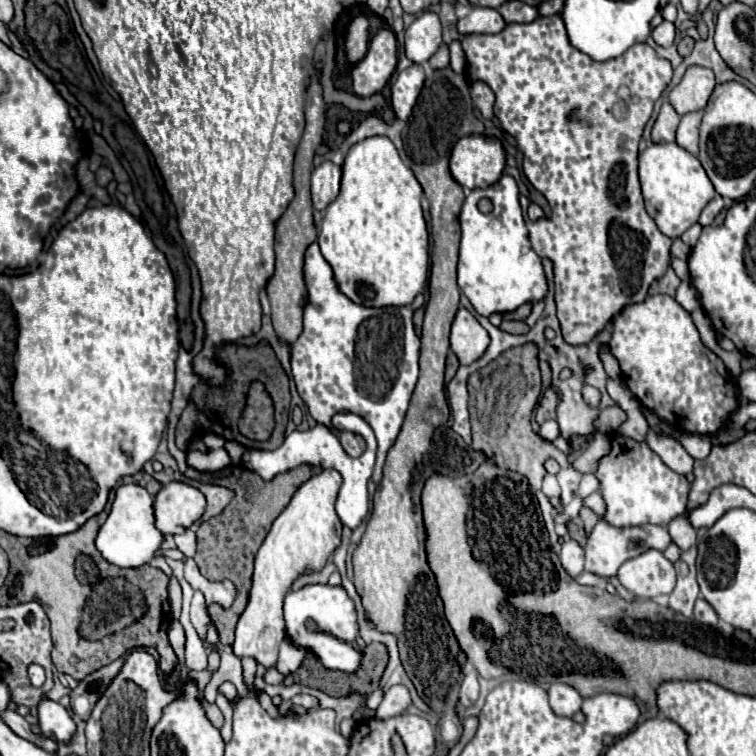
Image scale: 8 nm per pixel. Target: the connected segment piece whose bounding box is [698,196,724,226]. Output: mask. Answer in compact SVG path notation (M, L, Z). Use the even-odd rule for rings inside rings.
M716 196L704 210L702 210L702 214L700 214L700 226L708 226L708 224L712 224L712 220L714 220L714 216L720 212L724 208L724 200L720 198L720 196Z

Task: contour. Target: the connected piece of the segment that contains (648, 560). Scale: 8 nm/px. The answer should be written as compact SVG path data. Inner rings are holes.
M648 550L628 562L618 570L620 584L640 598L654 598L660 594L670 594L676 586L676 572L662 552Z

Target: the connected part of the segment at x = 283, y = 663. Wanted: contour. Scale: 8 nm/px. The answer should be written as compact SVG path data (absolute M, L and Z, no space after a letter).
M285 637L280 644L280 656L276 662L276 670L282 674L292 674L294 670L300 668L302 660L304 660L302 648L292 644L291 640Z

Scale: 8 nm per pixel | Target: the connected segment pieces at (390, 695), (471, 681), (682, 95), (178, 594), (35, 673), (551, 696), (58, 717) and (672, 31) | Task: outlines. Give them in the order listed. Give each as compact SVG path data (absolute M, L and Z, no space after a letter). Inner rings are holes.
M396 684L386 690L384 700L376 710L376 716L378 718L392 718L392 716L404 714L410 706L412 706L412 698L410 698L408 688L402 684Z
M468 674L460 688L460 704L464 708L470 708L476 700L478 700L478 678L476 674Z
M690 66L678 86L670 92L670 104L682 116L694 110L702 110L714 90L714 72L702 66Z
M172 576L168 584L168 594L170 594L170 604L172 604L172 618L176 620L180 616L180 604L182 604L182 590L178 580Z
M30 664L30 666L28 666L28 678L30 678L30 682L32 682L36 688L40 688L40 686L44 684L44 668L40 668L38 664Z
M552 684L548 688L548 700L552 712L556 716L566 716L566 718L570 718L582 706L582 696L568 684Z
M42 700L38 706L38 722L42 734L58 744L68 744L76 732L76 724L68 710L52 700Z
M662 22L660 26L656 26L654 30L652 30L652 38L654 38L654 42L658 44L658 46L664 46L664 48L668 48L668 46L672 46L672 42L674 42L674 38L676 38L676 26L674 26L674 22Z

